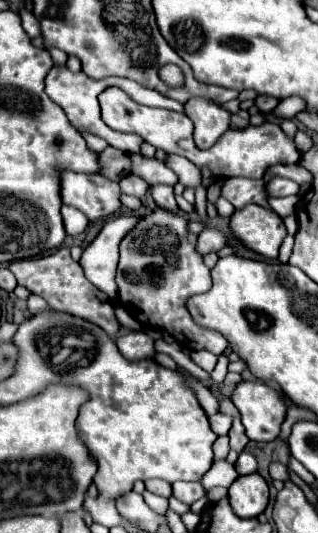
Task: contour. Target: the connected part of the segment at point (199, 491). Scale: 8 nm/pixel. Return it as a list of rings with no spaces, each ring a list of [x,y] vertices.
[[[175,481],[173,483],[173,497],[177,497],[179,501],[191,505],[197,499],[205,497],[205,489],[199,481]]]

